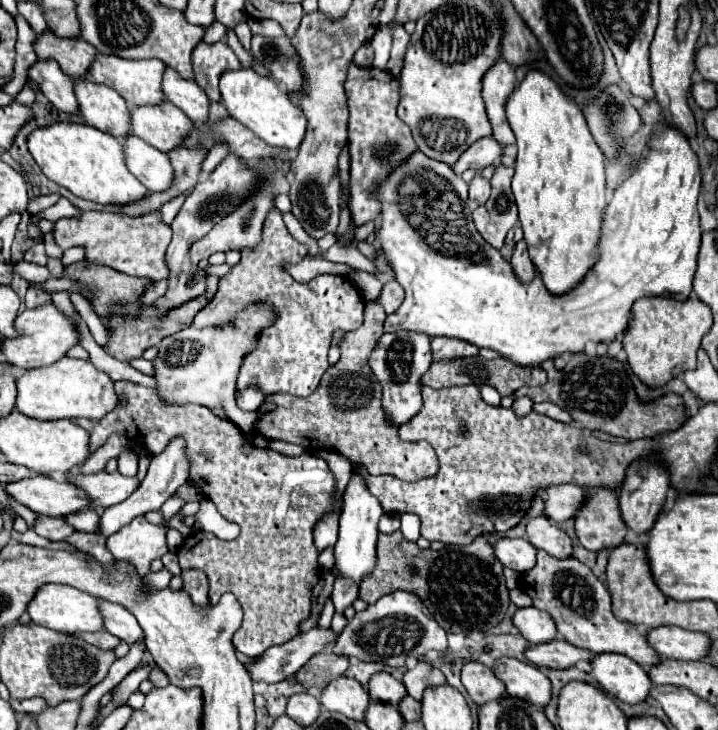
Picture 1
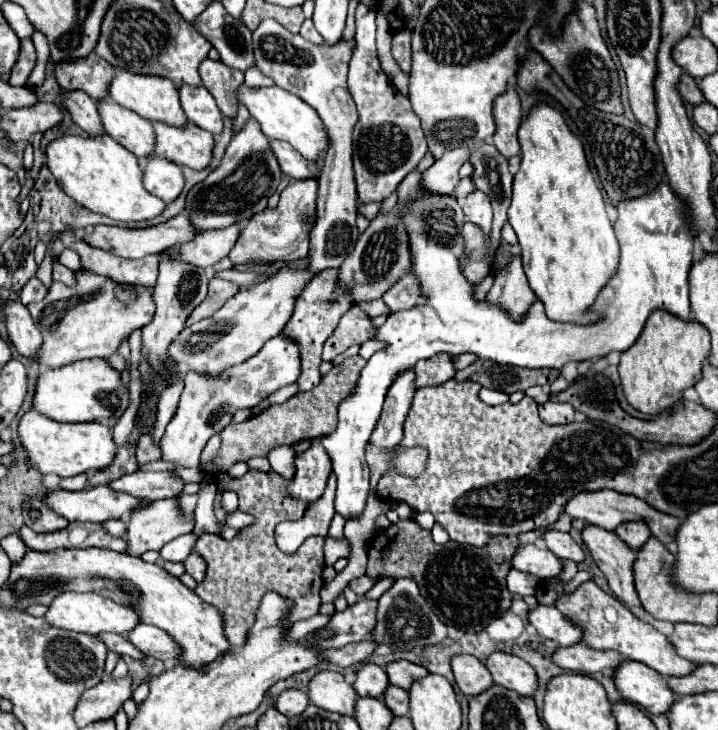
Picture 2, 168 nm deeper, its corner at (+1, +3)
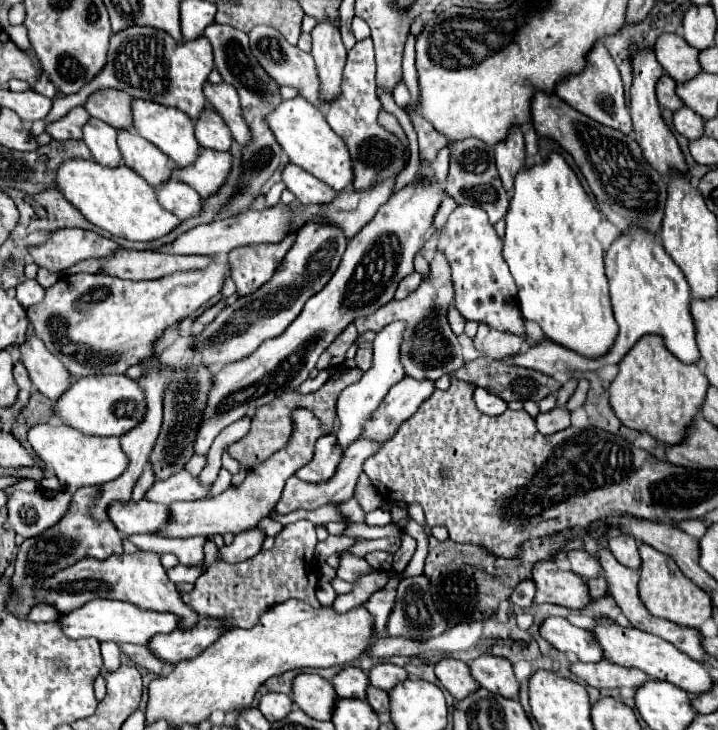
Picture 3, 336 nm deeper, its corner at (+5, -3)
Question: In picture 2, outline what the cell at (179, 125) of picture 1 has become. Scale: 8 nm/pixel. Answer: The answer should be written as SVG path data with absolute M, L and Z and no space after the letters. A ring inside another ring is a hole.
M154 123L156 131L156 155L176 165L184 165L196 171L206 169L214 157L214 137L192 123L184 129L170 127L166 123Z

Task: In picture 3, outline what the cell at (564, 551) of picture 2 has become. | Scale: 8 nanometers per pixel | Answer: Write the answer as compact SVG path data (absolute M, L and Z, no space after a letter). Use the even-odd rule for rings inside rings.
M578 549L578 551L568 551L566 553L568 561L570 561L570 569L580 575L580 577L586 577L586 579L592 579L592 577L598 577L602 573L600 569L600 563L596 557L588 555L586 551Z

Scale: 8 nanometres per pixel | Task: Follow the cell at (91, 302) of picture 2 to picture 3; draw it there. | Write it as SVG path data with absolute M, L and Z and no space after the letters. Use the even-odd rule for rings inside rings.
M214 261L208 269L190 271L190 273L172 273L152 281L124 281L112 279L106 275L90 275L90 273L76 273L76 275L62 275L60 281L46 289L46 297L42 303L32 305L26 309L30 325L34 333L44 341L46 349L54 353L64 367L74 377L84 375L104 375L104 373L126 373L128 367L138 365L142 357L150 355L154 339L176 321L190 317L198 307L202 307L208 299L212 299L222 289L222 281L228 275L228 263Z

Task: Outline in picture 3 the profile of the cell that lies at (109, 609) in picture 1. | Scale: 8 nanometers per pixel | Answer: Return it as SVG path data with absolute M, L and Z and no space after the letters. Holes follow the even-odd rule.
M200 617L198 625L190 631L172 631L172 633L158 633L148 641L148 649L162 661L166 662L163 675L169 674L176 663L184 659L198 657L204 649L208 649L216 639L218 621L206 621Z

